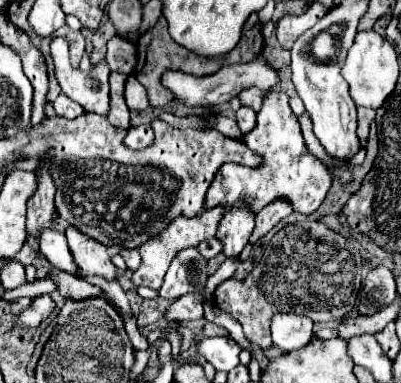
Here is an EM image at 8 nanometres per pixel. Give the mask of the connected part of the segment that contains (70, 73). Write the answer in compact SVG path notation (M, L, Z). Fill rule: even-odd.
M52 38L50 44L56 78L62 86L62 92L78 102L86 112L106 114L108 112L108 64L102 62L100 66L82 72L70 66L68 62L68 40L66 38Z

